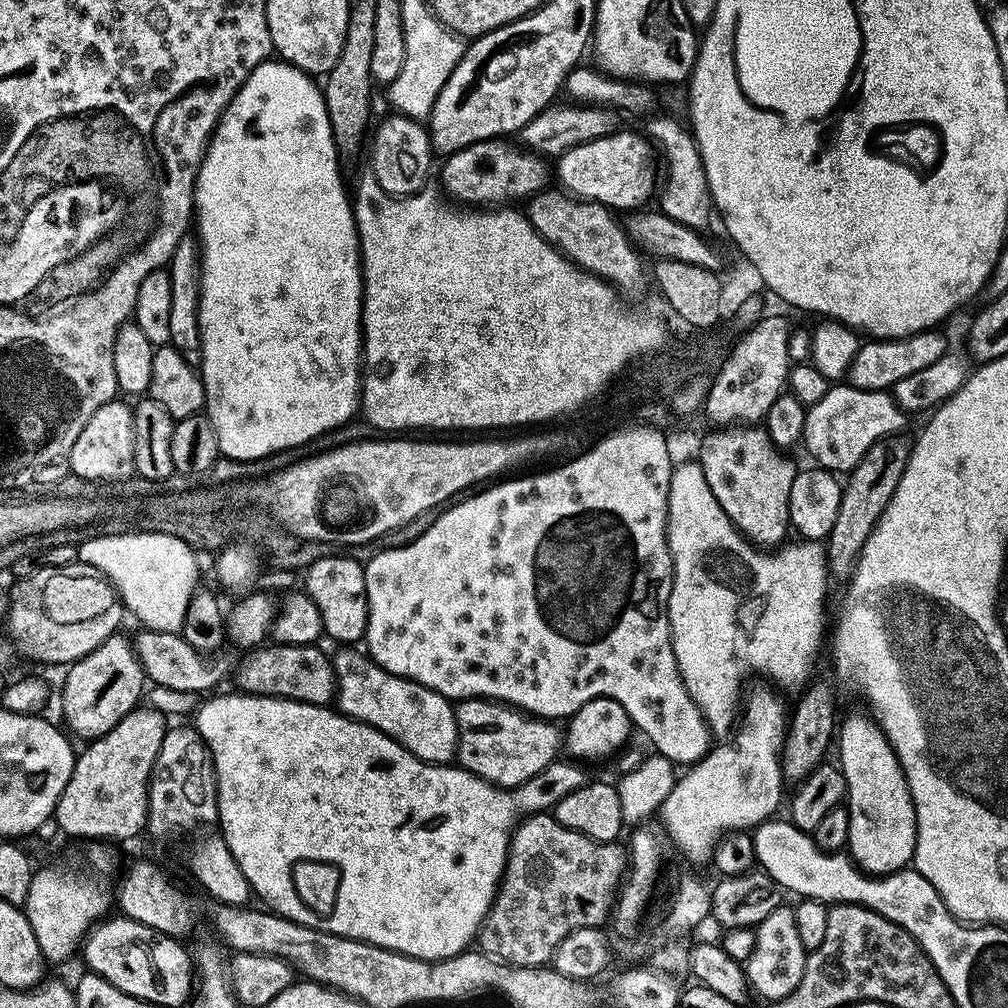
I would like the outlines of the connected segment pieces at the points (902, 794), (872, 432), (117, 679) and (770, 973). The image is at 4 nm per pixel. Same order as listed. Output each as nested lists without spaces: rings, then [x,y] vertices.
[[[871,715],[848,716],[838,724],[838,767],[848,787],[846,807],[850,814],[847,855],[862,872],[887,876],[913,863],[916,854],[916,811],[908,793],[902,766]]]
[[[840,382],[805,411],[802,445],[819,467],[833,474],[848,474],[875,443],[903,433],[904,419],[905,413],[887,391],[871,392]]]
[[[117,634],[106,638],[102,646],[90,650],[80,660],[75,660],[73,664],[67,665],[64,676],[64,693],[60,696],[60,708],[64,711],[64,720],[80,736],[95,738],[114,730],[126,714],[130,714],[142,700],[146,692],[146,677],[144,668],[140,665],[140,660],[136,657],[136,650],[131,639],[128,640],[123,634]]]
[[[775,908],[761,924],[756,925],[755,930],[756,948],[742,964],[748,987],[755,995],[757,992],[764,1002],[786,998],[802,980],[802,970],[808,961],[802,938],[798,938],[798,926],[794,926],[792,908]]]

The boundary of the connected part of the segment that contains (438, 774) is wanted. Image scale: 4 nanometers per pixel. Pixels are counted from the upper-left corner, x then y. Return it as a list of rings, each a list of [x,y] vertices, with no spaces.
[[[231,690],[225,696],[216,696],[220,694],[212,694],[207,697],[208,700],[204,705],[201,703],[195,709],[196,721],[194,727],[200,733],[200,737],[206,743],[212,753],[218,754],[214,760],[214,785],[216,784],[216,796],[220,799],[220,828],[219,831],[224,837],[226,846],[230,846],[230,854],[234,854],[234,862],[238,862],[238,866],[242,866],[242,874],[246,874],[246,882],[252,887],[255,899],[261,905],[267,906],[278,916],[284,916],[288,920],[293,920],[299,924],[305,924],[311,928],[317,928],[320,932],[333,932],[335,936],[345,936],[351,940],[364,940],[367,944],[377,944],[379,948],[388,948],[391,952],[401,952],[407,956],[413,956],[419,960],[445,960],[451,956],[456,956],[460,952],[465,951],[469,947],[468,944],[477,939],[480,931],[480,924],[484,921],[484,915],[492,908],[492,900],[496,897],[496,890],[500,886],[500,881],[504,874],[504,863],[508,860],[508,843],[512,840],[512,831],[516,829],[517,823],[526,816],[534,816],[543,813],[545,810],[551,809],[556,805],[561,796],[570,794],[574,786],[589,783],[590,776],[584,773],[585,765],[580,762],[573,762],[568,758],[557,759],[548,768],[543,768],[538,775],[530,778],[526,782],[522,782],[516,788],[497,788],[495,784],[486,782],[482,778],[478,778],[472,772],[467,772],[465,768],[453,766],[452,764],[427,764],[425,760],[419,760],[414,754],[410,754],[410,750],[406,750],[394,738],[390,738],[386,734],[382,734],[377,728],[372,728],[368,724],[363,724],[357,720],[351,720],[339,710],[333,710],[328,706],[318,704],[303,704],[297,700],[283,700],[277,696],[253,696],[251,692],[242,692],[239,690]]]

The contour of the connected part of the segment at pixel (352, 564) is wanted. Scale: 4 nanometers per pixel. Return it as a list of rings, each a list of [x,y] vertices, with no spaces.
[[[333,554],[330,557],[318,558],[303,573],[303,591],[318,606],[322,614],[324,636],[337,640],[340,646],[356,646],[364,639],[368,625],[368,599],[366,598],[366,578],[364,564],[347,554]]]

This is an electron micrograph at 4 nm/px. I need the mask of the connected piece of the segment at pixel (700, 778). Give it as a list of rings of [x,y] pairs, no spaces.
[[[767,687],[756,688],[749,696],[747,693],[743,697],[743,712],[735,729],[736,741],[733,744],[724,744],[721,748],[713,747],[701,760],[691,765],[685,771],[688,773],[675,781],[673,789],[660,806],[658,817],[663,831],[689,861],[707,861],[721,836],[727,836],[730,832],[755,829],[756,825],[779,813],[776,811],[780,808],[780,799],[783,798],[786,787],[784,772],[780,769],[780,752],[784,749],[784,738],[790,716],[786,708],[784,712],[784,704],[779,696],[781,693],[775,687]]]

